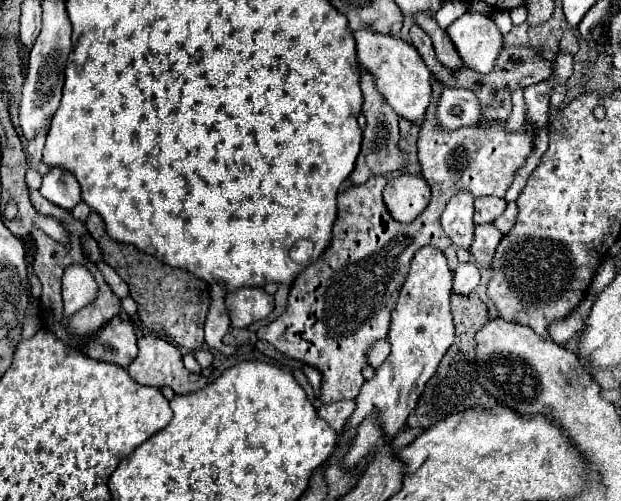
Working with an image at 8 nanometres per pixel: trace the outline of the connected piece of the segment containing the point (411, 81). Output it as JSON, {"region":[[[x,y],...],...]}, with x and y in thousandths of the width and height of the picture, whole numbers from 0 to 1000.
{"region":[[[583,56],[570,64],[573,76],[573,100],[576,100],[576,124],[589,140],[596,140],[605,152],[605,176],[618,192],[618,200],[634,216],[634,224],[644,236],[660,240],[663,248],[676,244],[686,228],[686,212],[692,204],[692,140],[686,136],[683,120],[670,104],[663,88],[654,88],[644,76],[618,72],[609,64],[599,64],[596,56]]]}

